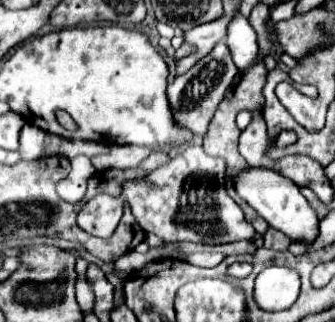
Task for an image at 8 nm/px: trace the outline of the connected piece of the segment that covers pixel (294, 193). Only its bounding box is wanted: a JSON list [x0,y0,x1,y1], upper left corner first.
[235,168,319,244]

